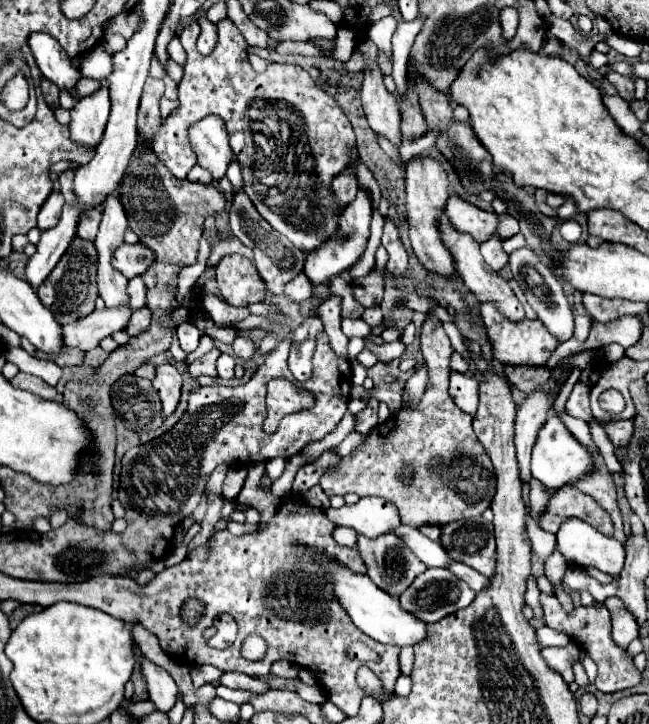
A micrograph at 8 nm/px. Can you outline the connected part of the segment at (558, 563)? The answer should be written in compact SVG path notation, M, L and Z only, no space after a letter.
M558 548L548 556L544 568L546 568L546 572L544 572L546 578L548 578L552 584L560 584L564 572L566 572L566 568L568 568L568 564L566 564L564 556L558 552Z

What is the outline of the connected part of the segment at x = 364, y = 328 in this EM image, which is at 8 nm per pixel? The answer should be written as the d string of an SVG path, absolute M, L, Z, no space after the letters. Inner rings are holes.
M344 318L342 320L342 332L350 338L350 336L360 336L360 338L364 338L364 336L368 336L370 334L370 326L360 318L360 320L348 320L348 318Z

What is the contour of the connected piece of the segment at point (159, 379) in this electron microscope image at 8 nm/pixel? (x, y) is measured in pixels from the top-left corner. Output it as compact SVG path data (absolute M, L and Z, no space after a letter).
M163 364L156 367L156 378L152 380L152 386L156 388L162 408L164 408L164 418L174 414L178 402L180 402L180 390L182 390L182 376L180 372L171 364Z

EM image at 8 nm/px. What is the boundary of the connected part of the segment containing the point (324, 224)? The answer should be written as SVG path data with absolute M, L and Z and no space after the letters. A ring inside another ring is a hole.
M224 18L222 22L218 22L218 44L208 56L202 56L196 50L198 36L198 22L186 24L180 34L180 42L186 50L184 76L178 84L180 106L156 130L156 140L152 140L154 152L176 178L186 178L190 168L196 164L196 152L192 152L192 144L188 144L188 128L204 116L220 116L230 138L230 148L238 156L238 164L242 168L244 190L256 206L256 210L274 230L284 234L298 250L306 254L314 252L322 242L328 240L328 232L336 230L336 222L342 214L342 210L336 210L332 206L334 196L330 190L330 182L336 174L340 174L342 168L346 168L354 158L358 158L356 152L348 154L352 144L356 144L350 120L338 106L336 98L318 88L310 74L300 66L274 62L264 72L254 72L246 58L248 44L232 20Z

